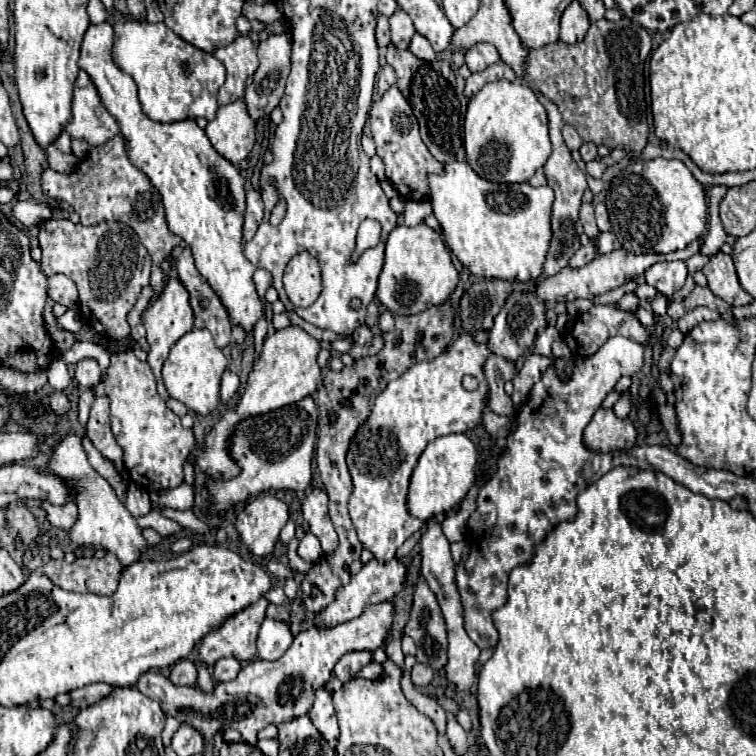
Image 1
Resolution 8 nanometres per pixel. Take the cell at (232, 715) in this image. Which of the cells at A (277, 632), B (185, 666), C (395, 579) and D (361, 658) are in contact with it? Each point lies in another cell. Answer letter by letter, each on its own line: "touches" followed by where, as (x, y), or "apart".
A: touches (280, 657)
B: touches (179, 685)
C: touches (352, 617)
D: touches (348, 653)

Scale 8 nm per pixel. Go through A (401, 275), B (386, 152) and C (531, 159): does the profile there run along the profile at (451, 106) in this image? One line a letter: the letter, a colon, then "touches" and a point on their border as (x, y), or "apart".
A: apart
B: touches (418, 125)
C: touches (462, 131)

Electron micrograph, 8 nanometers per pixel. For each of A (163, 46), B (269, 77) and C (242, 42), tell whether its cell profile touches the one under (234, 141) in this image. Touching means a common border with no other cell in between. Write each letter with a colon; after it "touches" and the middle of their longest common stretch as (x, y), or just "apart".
A: touches (215, 114)
B: touches (247, 111)
C: touches (230, 103)

